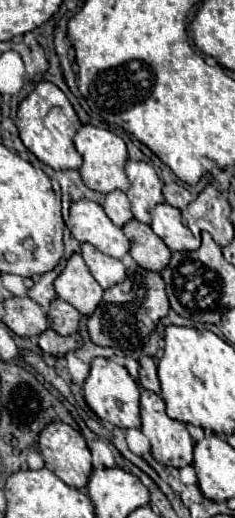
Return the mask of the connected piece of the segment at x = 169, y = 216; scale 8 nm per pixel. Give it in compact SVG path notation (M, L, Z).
M161 203L153 209L151 217L151 229L165 241L171 251L193 251L199 247L199 241L193 237L191 229L183 225L179 209Z

